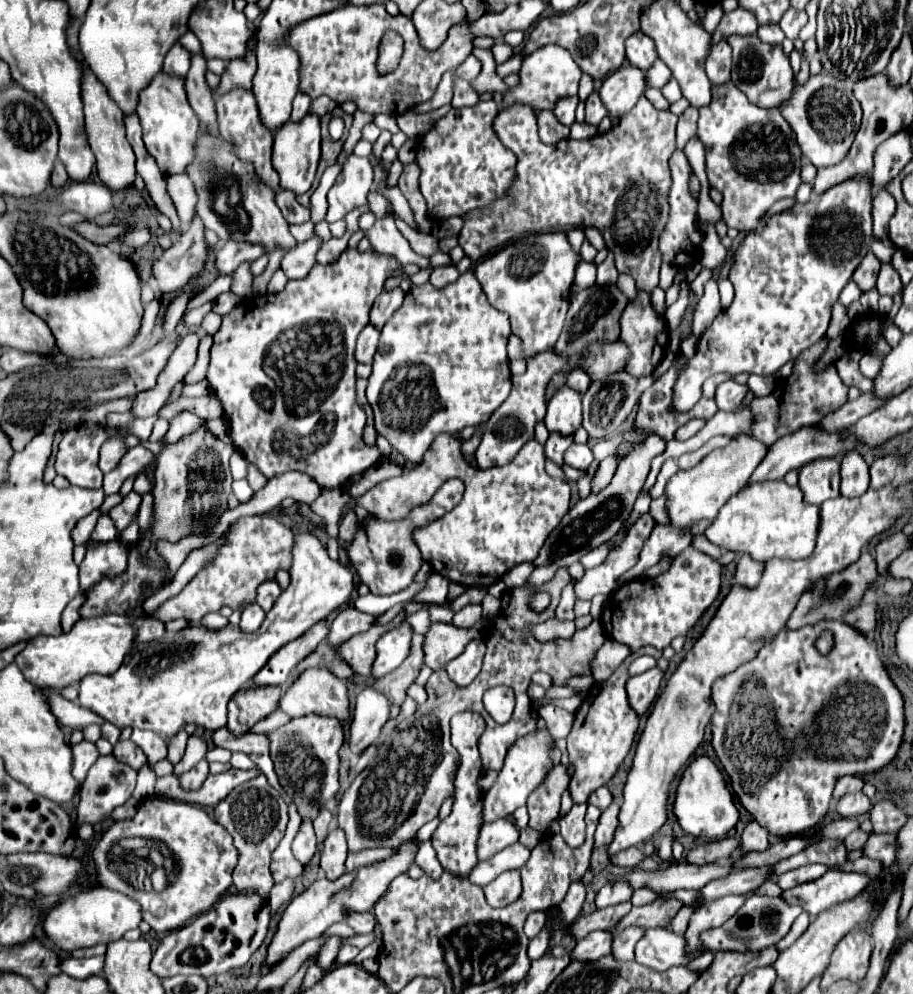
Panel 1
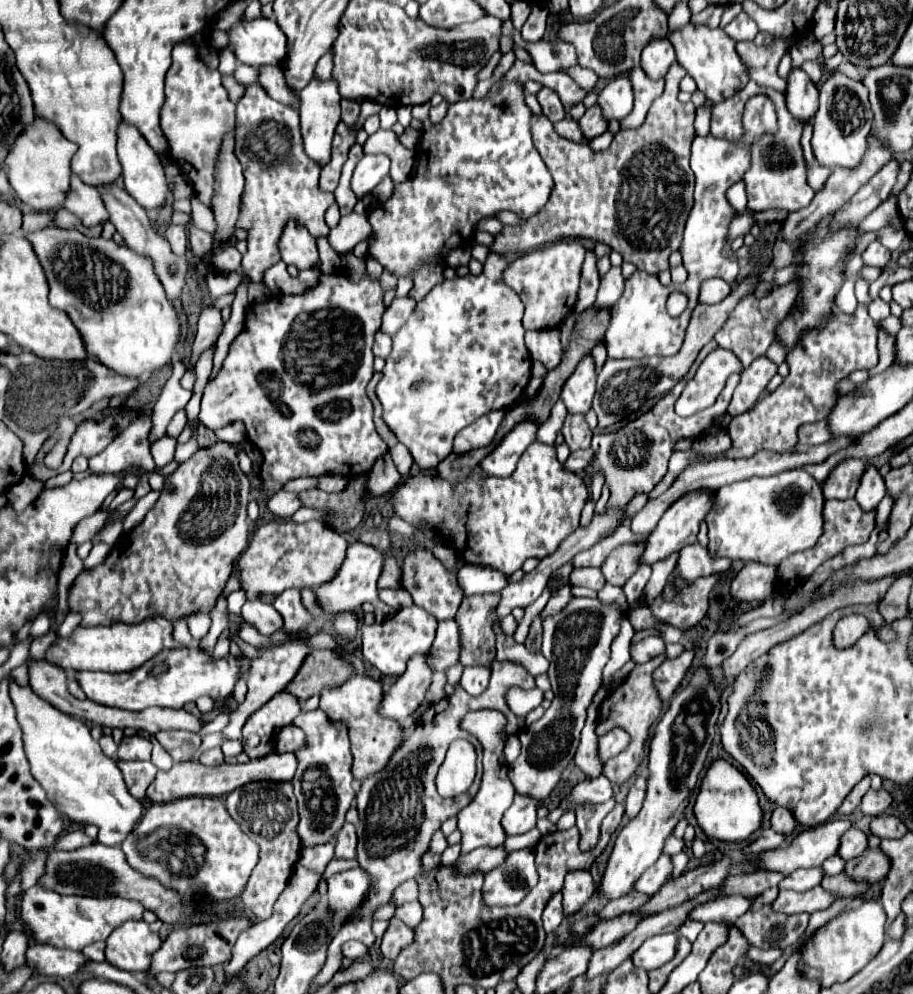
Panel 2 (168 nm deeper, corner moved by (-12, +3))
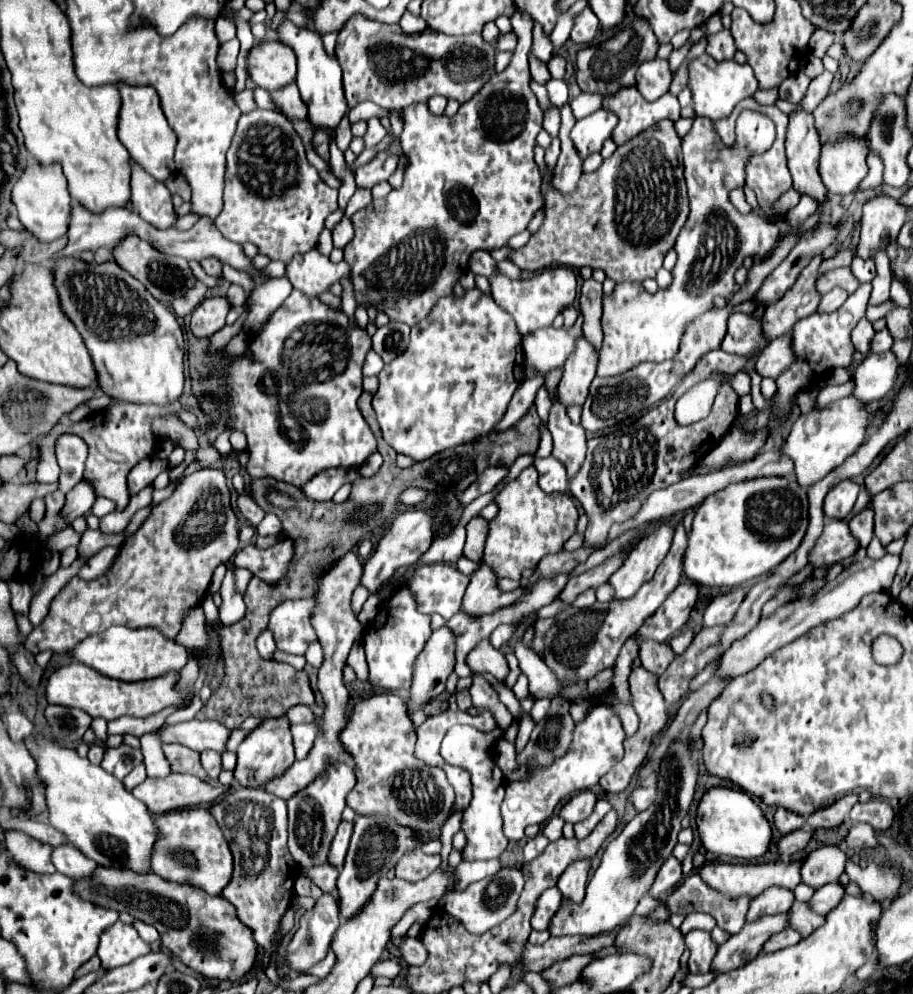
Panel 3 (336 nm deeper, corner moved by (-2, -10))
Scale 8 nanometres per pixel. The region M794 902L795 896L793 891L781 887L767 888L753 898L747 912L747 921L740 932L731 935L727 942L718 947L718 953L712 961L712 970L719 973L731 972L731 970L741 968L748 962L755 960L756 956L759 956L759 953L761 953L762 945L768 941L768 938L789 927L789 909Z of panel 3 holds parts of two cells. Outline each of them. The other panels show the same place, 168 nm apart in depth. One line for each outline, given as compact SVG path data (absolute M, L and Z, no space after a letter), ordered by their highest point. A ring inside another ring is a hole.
M770 887L753 898L747 912L747 921L756 920L762 915L789 912L795 902L793 891L781 887Z
M789 912L772 913L746 921L740 932L731 935L727 942L718 947L718 953L712 961L712 970L731 972L755 960L768 938L789 927L789 915Z

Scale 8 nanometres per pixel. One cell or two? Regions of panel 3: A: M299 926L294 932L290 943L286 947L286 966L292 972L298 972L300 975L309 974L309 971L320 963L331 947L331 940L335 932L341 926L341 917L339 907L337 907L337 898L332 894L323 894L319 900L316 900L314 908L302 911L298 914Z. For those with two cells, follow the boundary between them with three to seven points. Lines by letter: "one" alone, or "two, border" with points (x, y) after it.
A: one

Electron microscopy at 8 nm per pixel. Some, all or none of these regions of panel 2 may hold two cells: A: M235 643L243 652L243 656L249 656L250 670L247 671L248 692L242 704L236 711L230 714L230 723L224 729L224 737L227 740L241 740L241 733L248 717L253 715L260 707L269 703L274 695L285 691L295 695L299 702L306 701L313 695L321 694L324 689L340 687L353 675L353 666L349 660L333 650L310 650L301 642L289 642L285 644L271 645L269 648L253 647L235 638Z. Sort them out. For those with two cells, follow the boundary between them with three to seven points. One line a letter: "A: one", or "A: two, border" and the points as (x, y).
A: two, border (310, 650), (301, 663), (300, 668), (289, 680), (284, 688), (285, 690)

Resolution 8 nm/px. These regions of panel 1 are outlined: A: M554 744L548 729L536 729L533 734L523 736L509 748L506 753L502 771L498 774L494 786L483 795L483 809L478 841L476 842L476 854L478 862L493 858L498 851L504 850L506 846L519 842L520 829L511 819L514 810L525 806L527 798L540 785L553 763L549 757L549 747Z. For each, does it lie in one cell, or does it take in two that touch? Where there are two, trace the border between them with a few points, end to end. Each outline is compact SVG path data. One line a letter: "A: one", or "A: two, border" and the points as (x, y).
A: two, border (510, 817), (496, 818), (483, 824)

